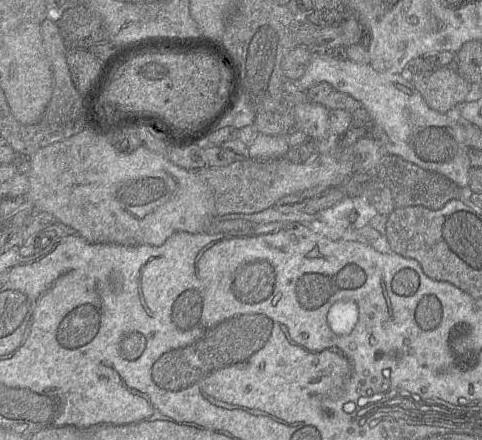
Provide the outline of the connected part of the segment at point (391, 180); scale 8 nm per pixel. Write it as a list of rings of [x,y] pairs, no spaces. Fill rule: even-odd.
[[[386,155],[376,166],[374,173],[390,190],[395,208],[423,206],[430,210],[439,210],[448,201],[459,199],[460,196],[461,188],[449,178],[425,170],[397,155]]]

